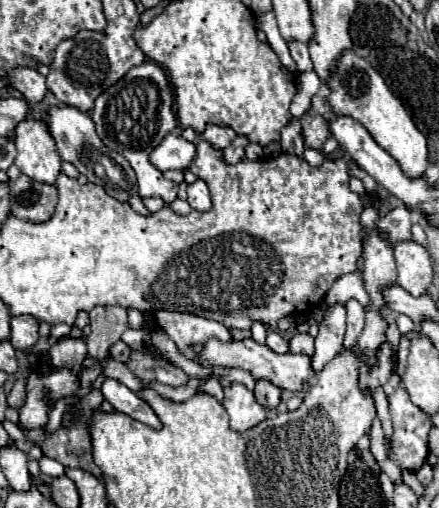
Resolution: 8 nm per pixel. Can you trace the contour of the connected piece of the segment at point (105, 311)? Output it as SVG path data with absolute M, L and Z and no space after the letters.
M94 307L90 311L92 331L86 337L86 343L88 343L92 367L86 369L80 377L80 389L78 389L76 403L86 393L90 393L90 383L102 373L102 361L106 361L110 357L110 347L128 329L126 315L128 315L128 311L124 307Z

